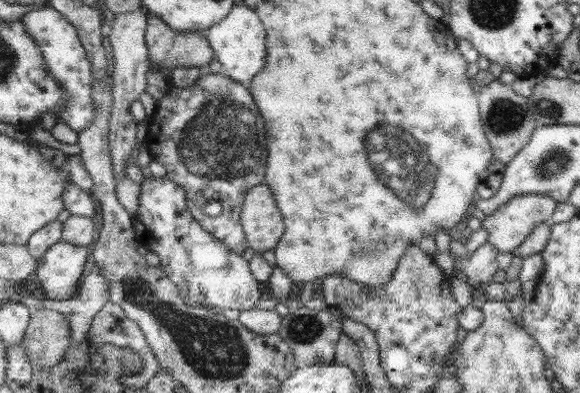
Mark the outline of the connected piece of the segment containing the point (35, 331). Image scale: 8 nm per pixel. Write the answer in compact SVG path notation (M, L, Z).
M48 308L33 309L23 343L33 367L60 365L72 344L71 325L65 315Z

